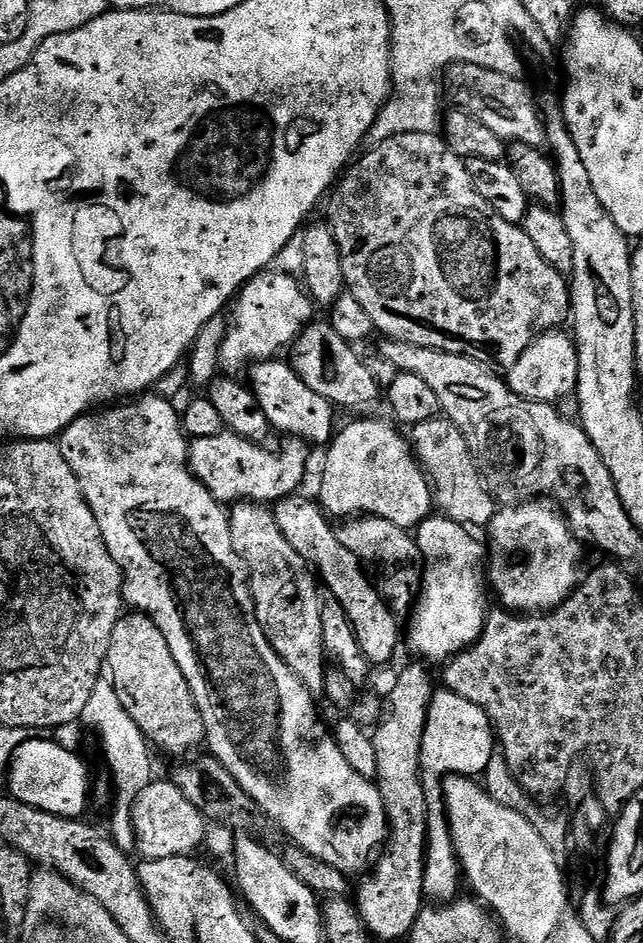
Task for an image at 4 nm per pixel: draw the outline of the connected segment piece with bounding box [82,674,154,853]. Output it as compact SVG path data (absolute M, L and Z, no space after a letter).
M104 674L94 690L90 694L90 702L86 702L86 710L82 717L82 724L96 731L100 744L104 747L104 756L108 759L108 768L116 779L116 788L120 793L116 796L116 809L112 812L112 828L110 835L116 845L123 852L131 853L136 848L136 831L132 825L132 804L136 796L154 779L152 773L152 756L148 739L142 734L142 730L126 714L126 706L122 706L120 692L112 684L111 675Z

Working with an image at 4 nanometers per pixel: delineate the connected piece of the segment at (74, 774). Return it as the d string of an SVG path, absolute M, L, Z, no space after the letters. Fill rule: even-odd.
M26 738L12 758L8 790L16 800L58 817L81 819L88 804L88 768L72 750L42 738Z

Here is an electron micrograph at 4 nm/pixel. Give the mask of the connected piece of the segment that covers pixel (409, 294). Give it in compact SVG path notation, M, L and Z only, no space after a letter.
M397 132L383 138L385 140L377 148L370 149L364 157L361 155L339 177L331 193L332 201L331 196L327 201L329 204L326 220L332 225L332 233L342 254L342 270L347 291L354 298L358 298L362 310L370 314L372 327L377 333L381 332L381 337L410 342L414 346L433 348L439 352L458 354L485 366L501 368L500 370L513 368L537 336L559 329L560 323L569 319L572 311L572 293L565 273L554 270L554 266L550 266L550 262L546 262L542 254L538 254L534 242L530 242L521 225L506 222L506 218L502 218L502 214L498 214L494 206L490 206L486 198L478 194L472 176L468 173L467 163L453 154L443 135L435 132Z

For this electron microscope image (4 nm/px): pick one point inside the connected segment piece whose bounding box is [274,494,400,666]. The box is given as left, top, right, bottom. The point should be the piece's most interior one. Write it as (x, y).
(305, 523)

